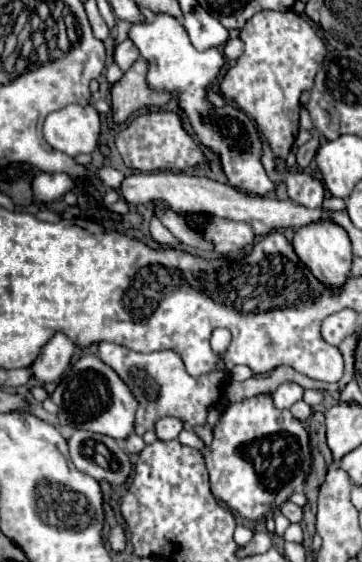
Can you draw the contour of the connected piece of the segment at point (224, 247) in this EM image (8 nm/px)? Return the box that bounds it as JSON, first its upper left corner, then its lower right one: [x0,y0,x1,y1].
[204,217,254,255]

